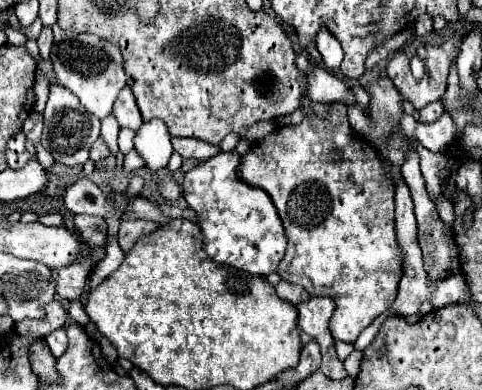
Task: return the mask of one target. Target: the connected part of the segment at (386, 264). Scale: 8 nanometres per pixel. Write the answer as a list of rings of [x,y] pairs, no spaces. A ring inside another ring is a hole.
[[[336,102],[336,104],[332,104],[330,114],[326,118],[306,116],[298,126],[280,126],[280,128],[276,128],[272,132],[272,136],[268,134],[260,142],[252,144],[250,152],[242,156],[242,164],[238,168],[238,174],[250,186],[258,186],[258,188],[266,190],[270,194],[274,206],[278,208],[278,214],[282,218],[282,224],[284,224],[284,230],[286,230],[286,238],[288,238],[286,254],[284,254],[284,258],[282,258],[282,262],[278,264],[278,270],[276,270],[280,274],[280,278],[304,286],[310,296],[330,296],[336,302],[336,312],[330,318],[332,338],[352,344],[358,338],[358,334],[366,326],[372,324],[372,320],[376,316],[380,316],[386,308],[392,306],[392,302],[396,298],[398,282],[400,282],[400,270],[402,270],[402,250],[400,250],[400,246],[396,242],[396,228],[394,228],[394,186],[390,186],[390,182],[386,182],[382,162],[380,162],[376,150],[372,148],[372,144],[366,144],[364,138],[356,138],[354,134],[350,136],[350,124],[348,124],[348,118],[346,118],[346,106],[342,102]]]

